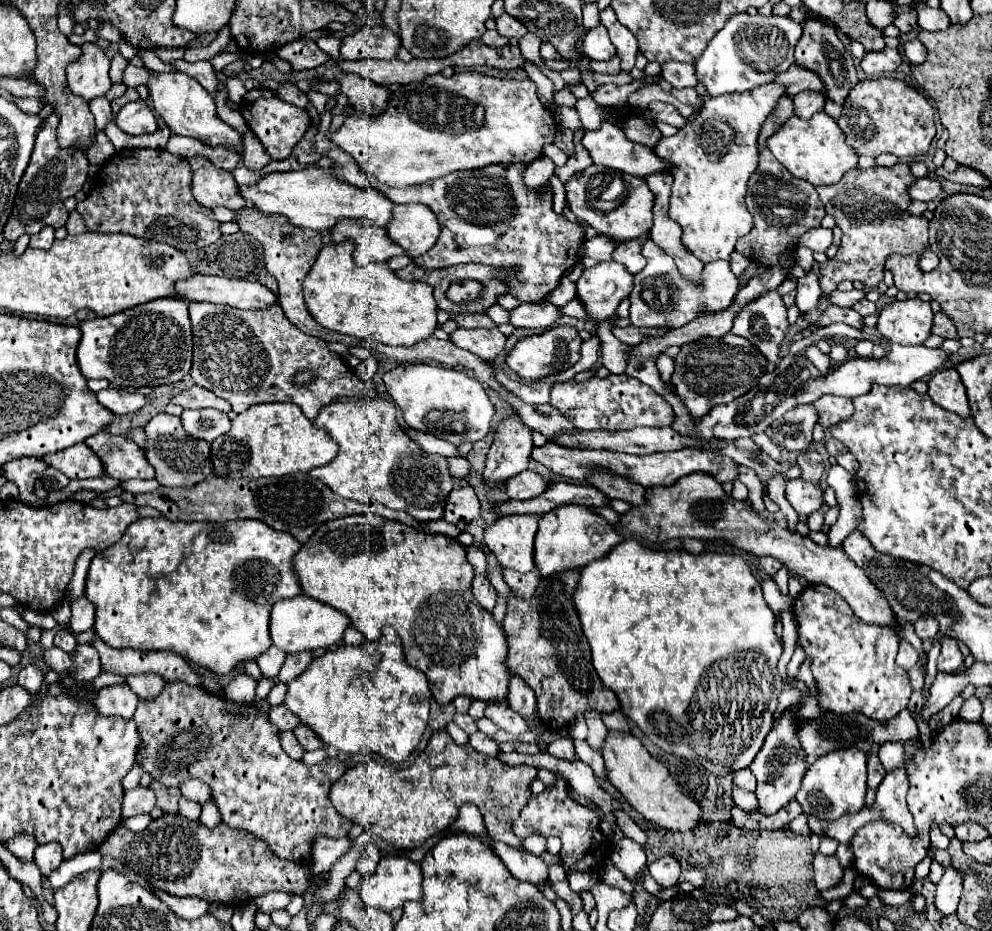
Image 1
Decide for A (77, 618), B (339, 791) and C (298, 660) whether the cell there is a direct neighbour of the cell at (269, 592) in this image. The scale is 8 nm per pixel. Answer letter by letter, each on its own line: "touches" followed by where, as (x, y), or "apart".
A: touches (95, 610)
B: apart
C: apart

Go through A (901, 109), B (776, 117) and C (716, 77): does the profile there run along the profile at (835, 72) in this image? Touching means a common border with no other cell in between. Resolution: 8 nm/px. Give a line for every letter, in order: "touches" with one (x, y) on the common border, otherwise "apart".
A: touches (850, 91)
B: apart
C: touches (796, 43)

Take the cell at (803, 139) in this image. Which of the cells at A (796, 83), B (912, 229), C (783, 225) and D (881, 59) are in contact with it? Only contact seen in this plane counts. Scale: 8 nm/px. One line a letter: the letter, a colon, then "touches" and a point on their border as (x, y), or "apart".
A: apart
B: touches (839, 180)
C: touches (788, 170)
D: apart

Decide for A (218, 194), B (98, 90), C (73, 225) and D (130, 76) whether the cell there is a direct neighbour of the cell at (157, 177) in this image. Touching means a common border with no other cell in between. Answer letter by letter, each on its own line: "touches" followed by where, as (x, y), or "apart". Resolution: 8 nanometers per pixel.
A: touches (191, 189)
B: apart
C: touches (83, 219)
D: apart

